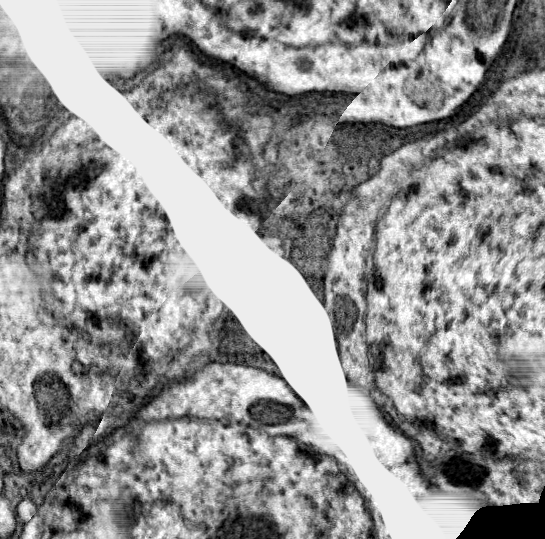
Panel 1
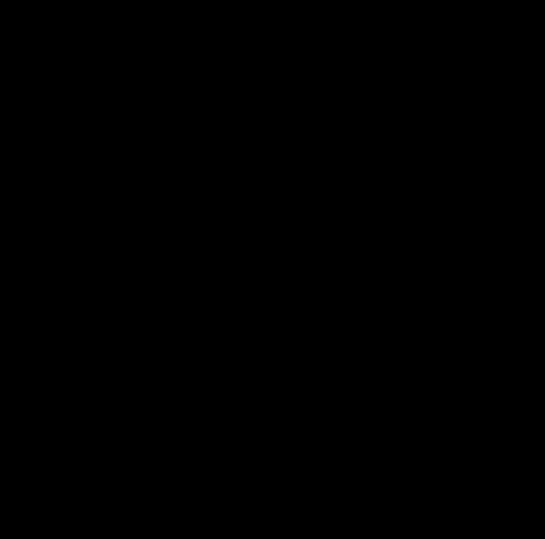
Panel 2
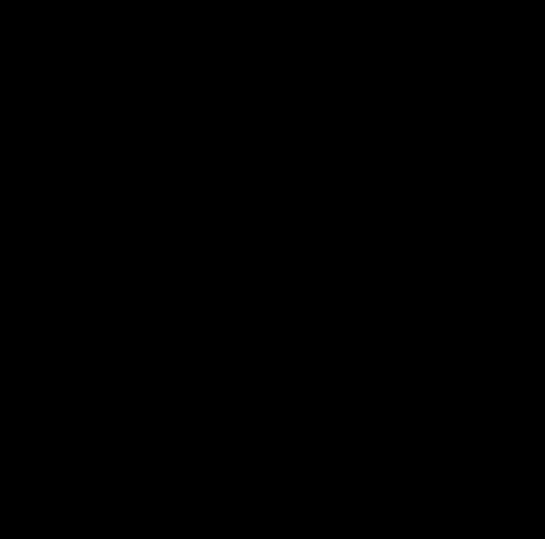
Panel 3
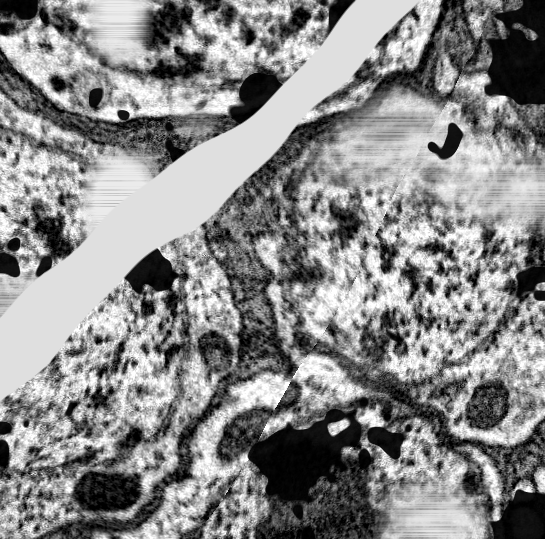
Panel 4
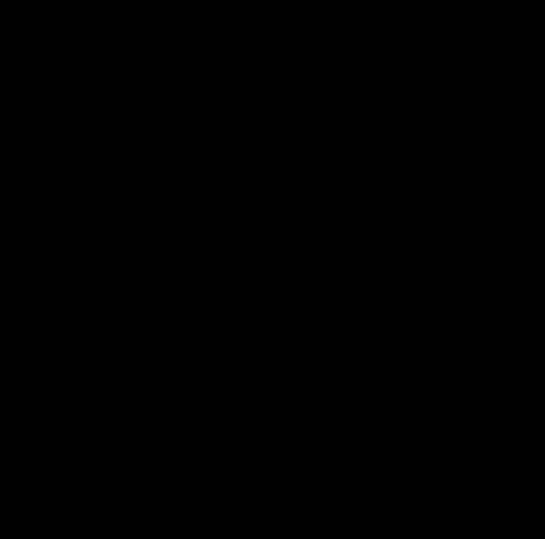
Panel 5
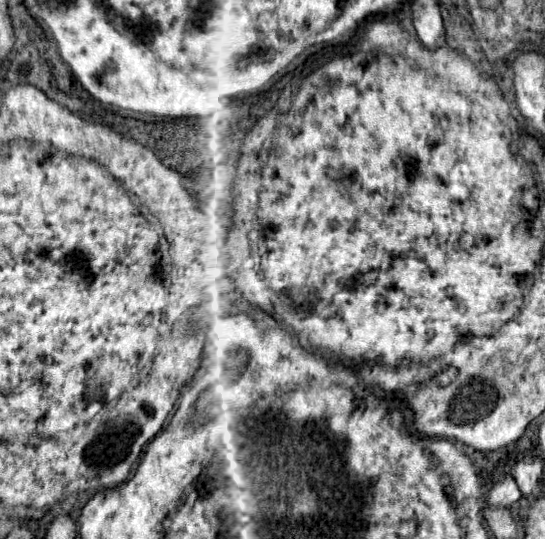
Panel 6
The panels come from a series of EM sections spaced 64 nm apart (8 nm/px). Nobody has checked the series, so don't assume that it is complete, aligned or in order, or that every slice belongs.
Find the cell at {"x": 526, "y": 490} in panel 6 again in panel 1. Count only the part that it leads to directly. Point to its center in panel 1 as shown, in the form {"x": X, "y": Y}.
{"x": 1, "y": 521}

